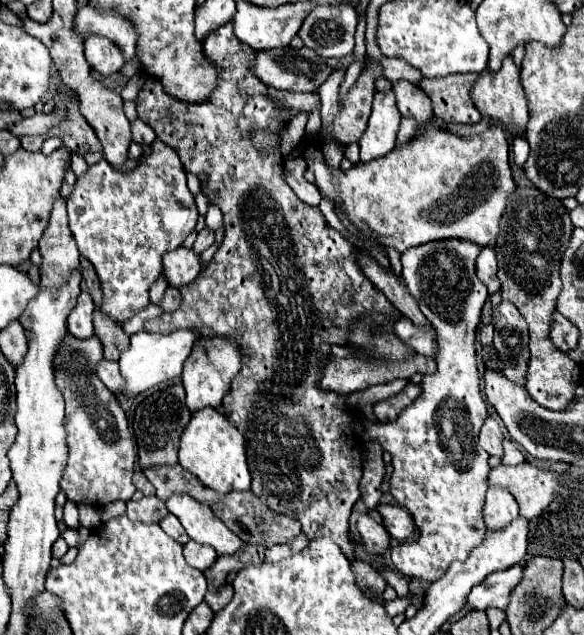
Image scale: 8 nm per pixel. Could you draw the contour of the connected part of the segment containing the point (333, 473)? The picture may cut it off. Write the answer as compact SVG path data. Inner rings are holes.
M232 22L220 26L220 30L212 30L212 34L204 36L202 44L206 56L214 60L220 70L220 82L206 102L184 104L174 100L154 78L144 82L134 102L138 118L180 156L184 170L200 180L208 204L220 208L224 218L224 240L210 264L202 270L202 276L180 288L180 308L162 314L160 320L156 318L146 322L144 330L168 334L180 328L190 328L202 338L232 338L242 352L252 352L252 356L242 358L242 370L232 380L232 390L224 396L228 420L246 438L246 456L252 474L250 490L270 510L296 518L310 540L328 536L340 546L340 550L344 550L348 560L354 560L354 546L348 540L348 518L354 502L360 498L360 442L352 430L354 418L346 396L322 392L318 380L330 356L330 346L346 344L348 326L352 326L356 318L376 312L388 314L390 320L396 320L400 318L400 312L364 276L356 262L356 246L326 224L318 206L312 208L296 198L292 188L284 182L282 155L252 146L252 134L256 130L280 130L280 126L290 122L294 114L310 114L318 110L318 94L286 92L264 86L264 82L252 74L252 58L256 52L232 34Z

